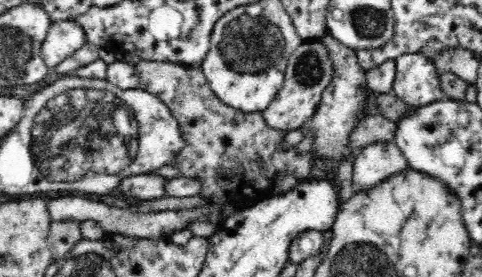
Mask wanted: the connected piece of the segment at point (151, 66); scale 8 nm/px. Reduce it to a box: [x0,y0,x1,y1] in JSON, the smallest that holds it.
[135,60,313,238]

